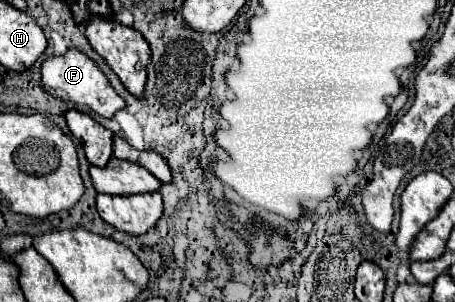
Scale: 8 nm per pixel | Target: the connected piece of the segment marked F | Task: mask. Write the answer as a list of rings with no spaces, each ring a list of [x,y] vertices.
[[[75,48],[67,50],[63,56],[47,58],[41,66],[41,74],[43,74],[41,86],[43,86],[45,92],[49,92],[51,96],[61,98],[61,100],[65,100],[65,96],[67,96],[67,100],[71,100],[75,104],[83,104],[83,106],[91,108],[95,114],[99,114],[103,118],[113,118],[117,110],[125,108],[123,98],[111,88],[109,80],[95,66],[95,62],[91,58],[87,58],[83,52],[75,50]]]

